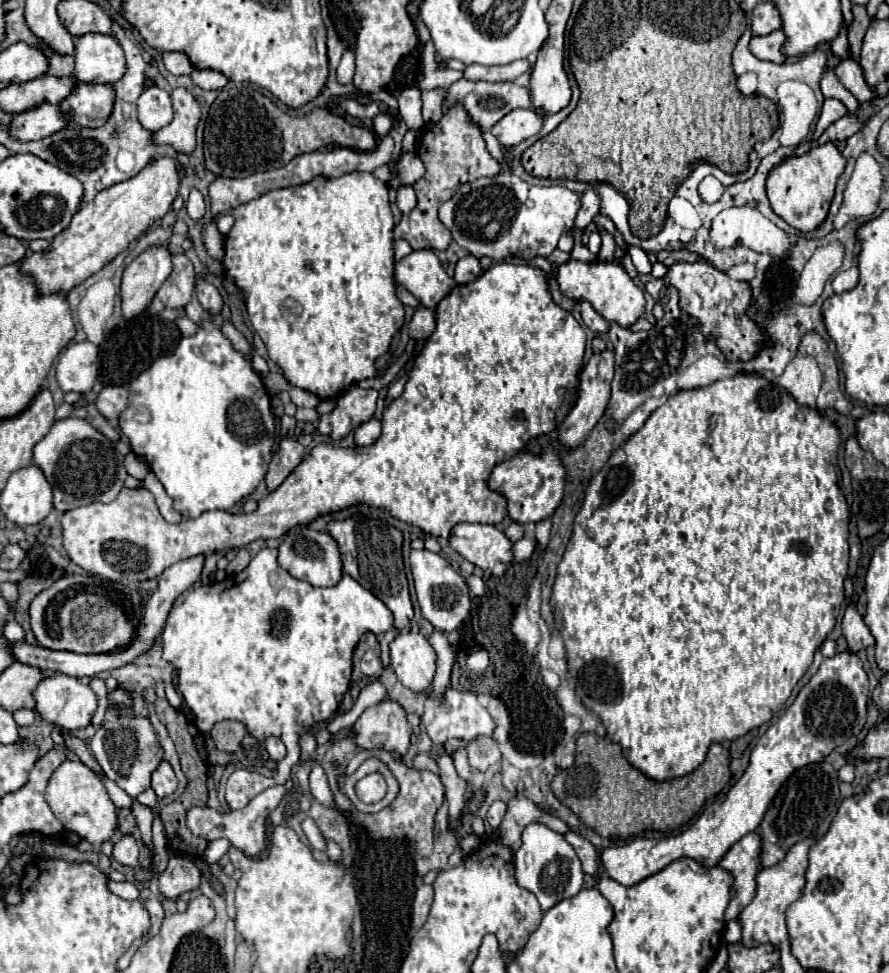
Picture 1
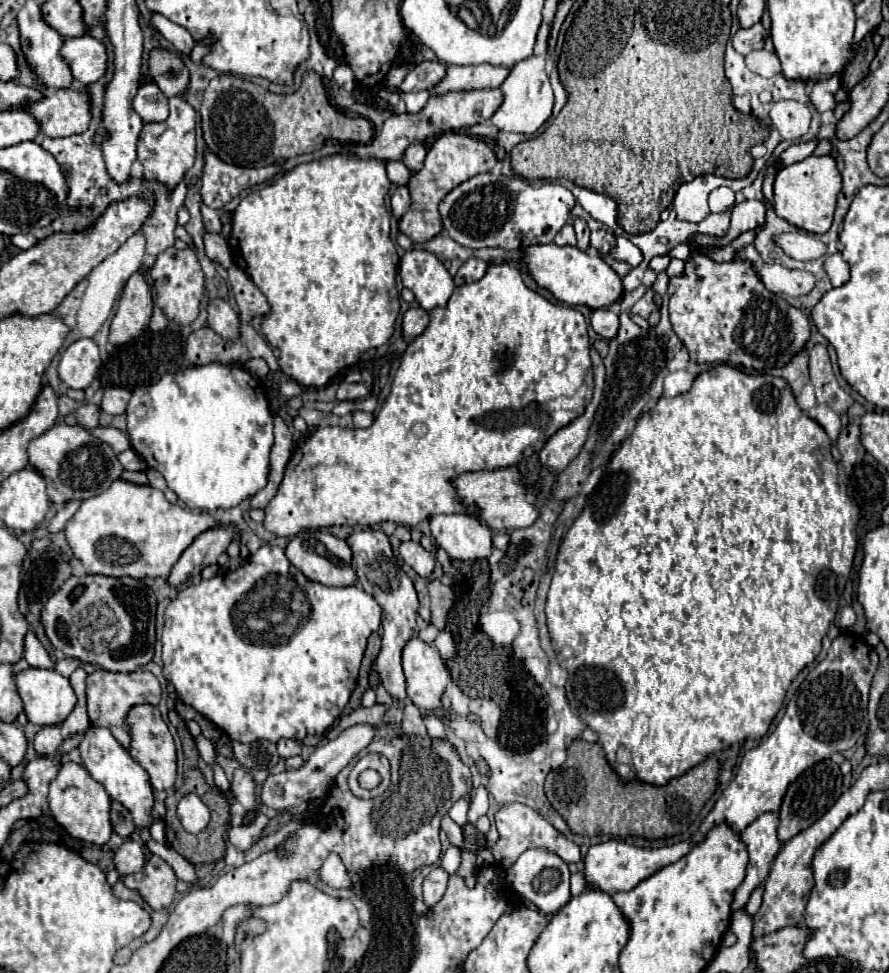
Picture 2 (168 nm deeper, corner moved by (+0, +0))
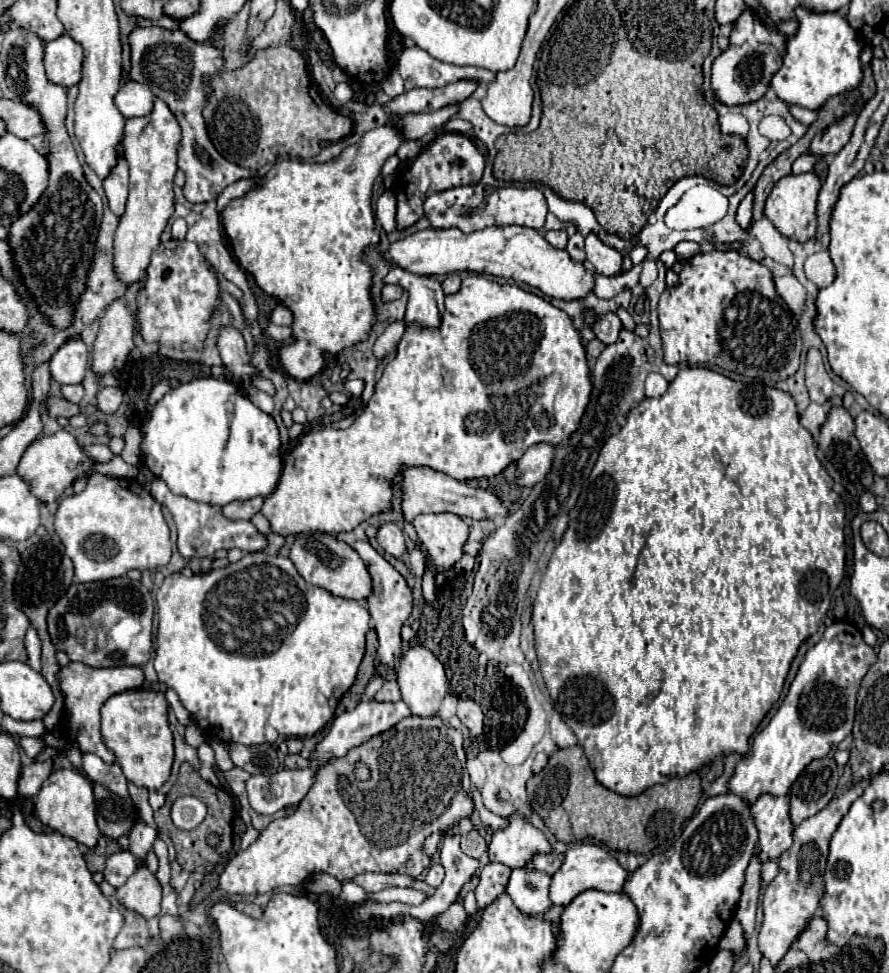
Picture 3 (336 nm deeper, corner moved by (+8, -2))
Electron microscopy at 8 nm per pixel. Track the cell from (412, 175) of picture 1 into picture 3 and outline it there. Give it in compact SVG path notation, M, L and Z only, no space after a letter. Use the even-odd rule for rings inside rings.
M406 140L406 142L402 144L402 148L398 148L396 156L398 156L400 160L412 160L412 158L418 156L418 152L420 152L422 148L424 148L424 142L422 142L422 140Z

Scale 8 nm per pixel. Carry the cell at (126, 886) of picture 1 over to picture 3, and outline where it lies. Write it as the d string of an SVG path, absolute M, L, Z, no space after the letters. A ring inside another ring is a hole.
M140 866L126 880L126 884L116 890L116 898L126 910L138 912L144 918L154 918L160 914L162 888L150 870L146 866Z

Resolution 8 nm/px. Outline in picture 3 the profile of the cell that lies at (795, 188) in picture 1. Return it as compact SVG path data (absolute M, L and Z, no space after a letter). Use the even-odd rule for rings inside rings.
M806 172L800 176L784 176L780 178L770 196L766 198L764 206L764 216L790 240L796 242L806 242L814 238L816 234L816 202L818 202L818 192L820 192L820 180L814 172Z

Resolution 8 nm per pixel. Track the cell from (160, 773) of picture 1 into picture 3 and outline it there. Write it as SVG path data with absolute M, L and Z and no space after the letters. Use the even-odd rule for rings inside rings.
M136 688L114 694L100 708L102 742L114 752L124 776L148 790L158 790L168 778L174 762L174 736L168 724L168 700L162 692Z

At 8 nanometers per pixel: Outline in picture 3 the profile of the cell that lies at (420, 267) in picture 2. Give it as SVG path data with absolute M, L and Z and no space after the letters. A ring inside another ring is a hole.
M392 266L382 282L384 284L400 284L404 290L408 290L410 298L408 298L408 304L406 304L404 324L420 324L424 328L438 328L438 324L442 320L442 312L444 312L444 292L442 292L440 282L436 282L430 276L418 276L418 274L406 272L398 266Z

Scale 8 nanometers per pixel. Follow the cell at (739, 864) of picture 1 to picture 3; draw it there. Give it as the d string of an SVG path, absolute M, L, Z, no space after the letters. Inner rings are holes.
M760 796L752 804L758 828L758 856L762 862L778 858L792 844L794 824L790 820L790 796Z

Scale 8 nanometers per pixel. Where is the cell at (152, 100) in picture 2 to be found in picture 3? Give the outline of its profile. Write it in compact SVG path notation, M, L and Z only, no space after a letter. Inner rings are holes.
M128 80L126 84L120 86L118 94L114 96L114 104L122 112L124 118L134 118L134 116L148 116L152 112L154 104L154 94L146 84Z

